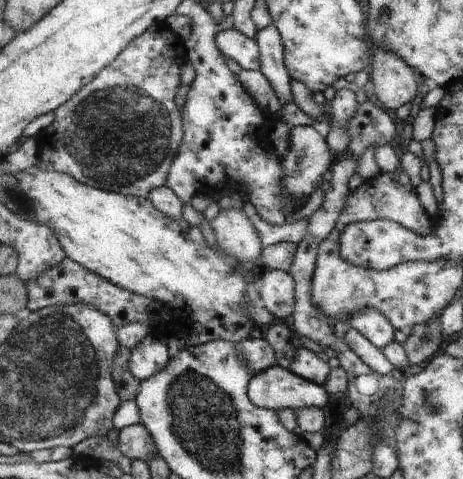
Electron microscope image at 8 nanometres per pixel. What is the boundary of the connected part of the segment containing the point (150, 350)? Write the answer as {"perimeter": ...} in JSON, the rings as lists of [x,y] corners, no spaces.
{"perimeter":[[[152,334],[134,346],[131,352],[129,368],[141,381],[165,370],[165,366],[169,366],[169,361],[172,359],[169,356],[167,343],[160,342]]]}

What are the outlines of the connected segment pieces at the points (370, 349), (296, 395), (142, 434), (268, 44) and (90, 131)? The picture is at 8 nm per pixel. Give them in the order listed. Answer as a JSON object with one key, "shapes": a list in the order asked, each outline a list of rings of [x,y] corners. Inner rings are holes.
{"shapes":[[[[349,329],[344,336],[344,340],[357,356],[360,356],[373,370],[381,374],[381,376],[391,375],[391,372],[396,369],[393,363],[385,356],[382,349],[375,346],[357,329]]],[[[278,364],[269,370],[265,370],[265,372],[261,372],[258,376],[254,376],[248,386],[248,393],[251,402],[254,402],[255,406],[259,408],[276,411],[291,408],[295,412],[305,408],[322,409],[323,406],[328,406],[330,392],[324,385],[311,382]]],[[[139,423],[125,427],[120,432],[121,452],[133,460],[149,461],[153,452],[158,452],[157,444],[153,435]]],[[[271,23],[267,28],[254,29],[253,34],[261,49],[261,71],[271,82],[277,98],[286,106],[290,106],[294,101],[291,84],[293,78],[285,62],[281,33],[277,26]]],[[[157,23],[151,26],[149,30],[146,30],[141,36],[135,38],[133,42],[119,56],[117,60],[103,69],[103,74],[99,73],[99,78],[95,78],[93,82],[85,85],[71,102],[67,102],[65,106],[61,106],[57,112],[55,112],[55,122],[42,130],[37,136],[40,145],[40,159],[42,160],[42,167],[57,170],[60,173],[67,173],[68,175],[74,175],[75,180],[79,180],[83,184],[92,187],[106,188],[108,191],[113,191],[125,196],[143,197],[149,199],[151,192],[155,188],[165,186],[172,167],[174,166],[175,159],[180,153],[181,146],[184,142],[184,128],[183,118],[181,118],[181,112],[175,104],[175,96],[177,96],[177,88],[181,84],[181,72],[183,72],[183,66],[187,64],[188,54],[186,49],[186,41],[180,38],[175,32],[171,31],[171,28],[166,23]],[[147,78],[147,92],[140,87],[139,80]]]]}

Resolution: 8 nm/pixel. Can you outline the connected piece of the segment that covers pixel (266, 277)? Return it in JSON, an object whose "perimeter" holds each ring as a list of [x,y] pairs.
{"perimeter":[[[264,269],[256,284],[261,305],[274,314],[280,322],[291,318],[295,310],[295,280],[287,271]]]}

